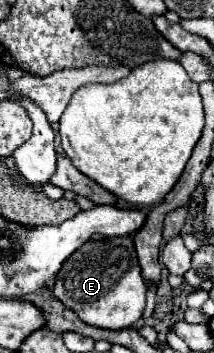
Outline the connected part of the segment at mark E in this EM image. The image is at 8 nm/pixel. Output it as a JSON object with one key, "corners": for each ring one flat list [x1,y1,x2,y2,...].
{"corners":[[117,236,105,240,89,240,63,264,59,280,55,282,53,296,59,298,69,310,73,310,85,324,123,330,131,328,143,318,145,310,145,280,137,262,131,236]]}

